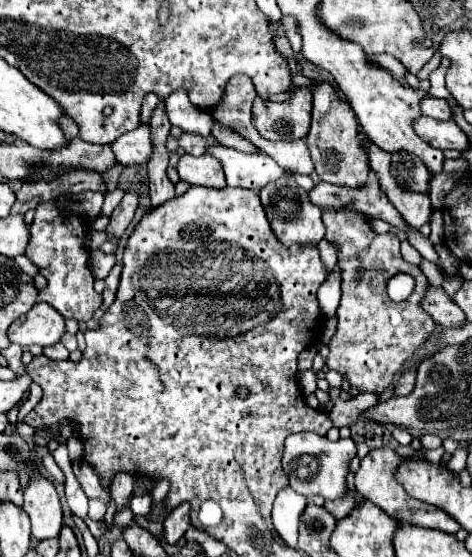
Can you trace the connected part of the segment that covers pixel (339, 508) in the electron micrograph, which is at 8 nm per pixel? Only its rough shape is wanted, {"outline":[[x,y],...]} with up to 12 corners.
{"outline":[[351,490],[342,499],[325,500],[324,507],[339,520],[354,507]]}

